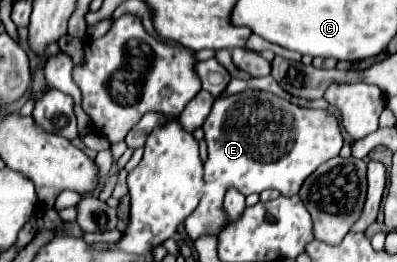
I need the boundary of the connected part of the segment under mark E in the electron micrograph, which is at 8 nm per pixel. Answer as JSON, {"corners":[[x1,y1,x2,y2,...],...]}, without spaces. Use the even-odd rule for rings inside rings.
{"corners":[[258,89,218,97,202,129,208,143,208,159,204,163,202,199,186,219,186,233,192,241,204,233,220,231,226,221,223,199,230,187,236,187,242,195,262,193,264,189,276,189,288,197,296,195,316,167,336,157,342,149,342,127,334,113,298,107]]}

